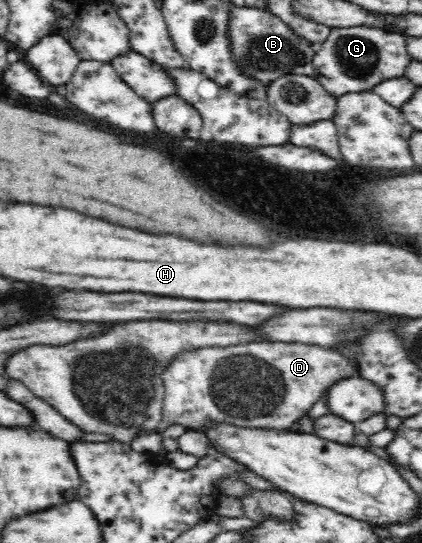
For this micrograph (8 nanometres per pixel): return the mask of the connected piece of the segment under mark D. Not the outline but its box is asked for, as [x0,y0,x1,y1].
[159,342,358,431]

